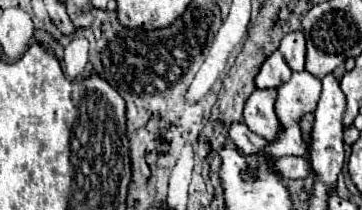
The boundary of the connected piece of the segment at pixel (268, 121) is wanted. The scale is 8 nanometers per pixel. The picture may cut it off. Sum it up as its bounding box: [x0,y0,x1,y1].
[244,90,280,142]

